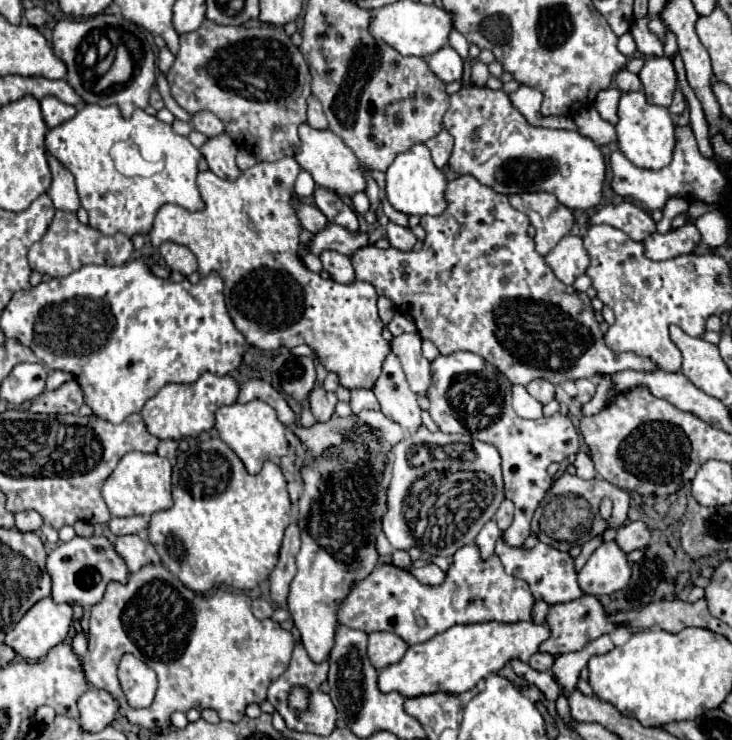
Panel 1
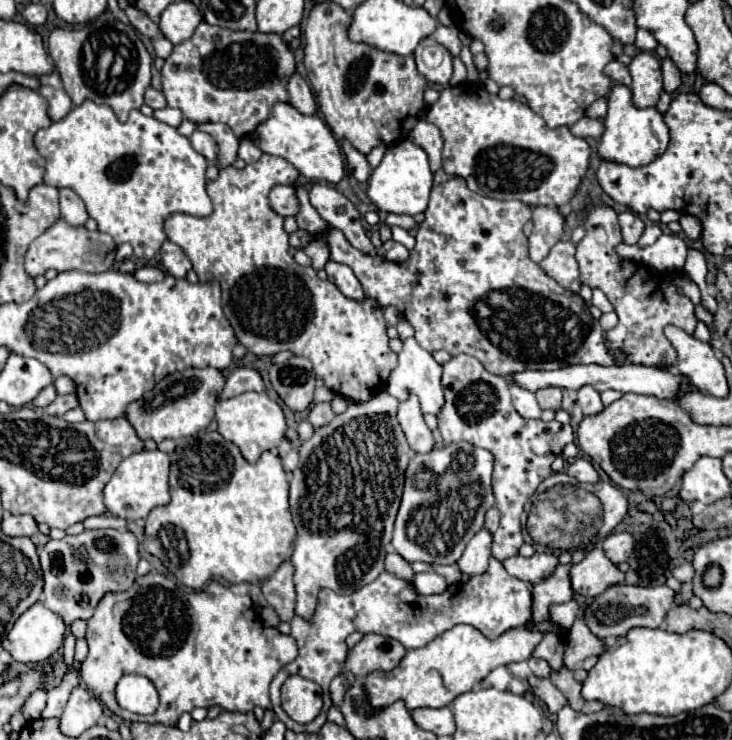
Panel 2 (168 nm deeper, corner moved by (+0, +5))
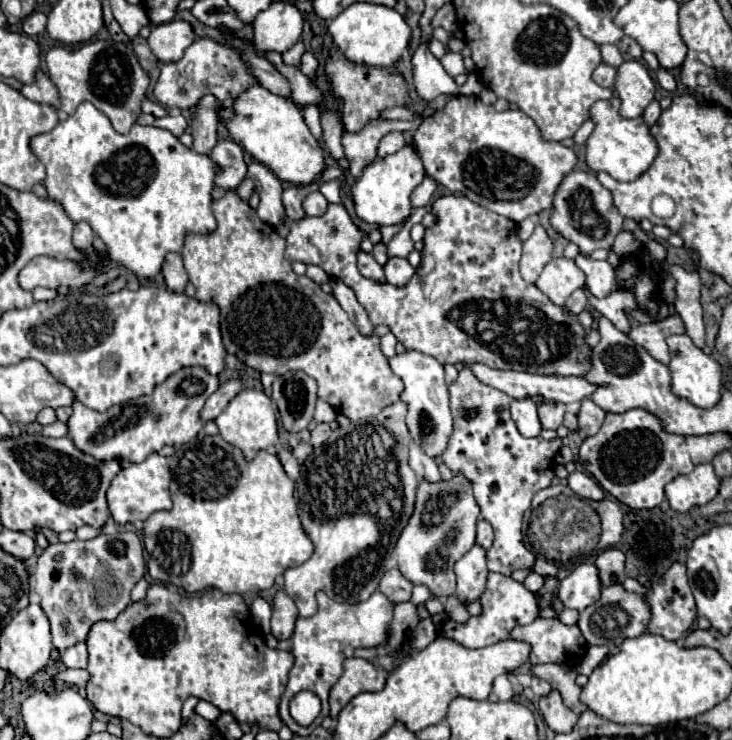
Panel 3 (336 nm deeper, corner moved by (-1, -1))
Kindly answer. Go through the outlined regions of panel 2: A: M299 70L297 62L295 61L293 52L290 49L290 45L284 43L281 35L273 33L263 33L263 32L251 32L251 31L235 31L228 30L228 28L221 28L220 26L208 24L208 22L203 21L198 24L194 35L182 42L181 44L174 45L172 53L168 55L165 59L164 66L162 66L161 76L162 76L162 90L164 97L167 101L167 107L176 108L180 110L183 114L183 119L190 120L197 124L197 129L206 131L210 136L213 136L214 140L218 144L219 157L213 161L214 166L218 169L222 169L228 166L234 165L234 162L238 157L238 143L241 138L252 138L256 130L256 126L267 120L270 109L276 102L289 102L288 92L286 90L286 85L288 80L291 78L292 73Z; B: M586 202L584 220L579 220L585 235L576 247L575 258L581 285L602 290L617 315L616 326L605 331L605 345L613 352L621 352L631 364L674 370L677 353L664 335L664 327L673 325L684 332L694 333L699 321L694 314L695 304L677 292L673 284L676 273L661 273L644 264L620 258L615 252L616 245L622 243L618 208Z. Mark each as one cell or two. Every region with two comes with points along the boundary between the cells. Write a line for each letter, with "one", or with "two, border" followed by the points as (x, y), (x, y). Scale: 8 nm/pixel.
A: two, border (197, 125), (208, 121), (224, 123), (238, 139)
B: one

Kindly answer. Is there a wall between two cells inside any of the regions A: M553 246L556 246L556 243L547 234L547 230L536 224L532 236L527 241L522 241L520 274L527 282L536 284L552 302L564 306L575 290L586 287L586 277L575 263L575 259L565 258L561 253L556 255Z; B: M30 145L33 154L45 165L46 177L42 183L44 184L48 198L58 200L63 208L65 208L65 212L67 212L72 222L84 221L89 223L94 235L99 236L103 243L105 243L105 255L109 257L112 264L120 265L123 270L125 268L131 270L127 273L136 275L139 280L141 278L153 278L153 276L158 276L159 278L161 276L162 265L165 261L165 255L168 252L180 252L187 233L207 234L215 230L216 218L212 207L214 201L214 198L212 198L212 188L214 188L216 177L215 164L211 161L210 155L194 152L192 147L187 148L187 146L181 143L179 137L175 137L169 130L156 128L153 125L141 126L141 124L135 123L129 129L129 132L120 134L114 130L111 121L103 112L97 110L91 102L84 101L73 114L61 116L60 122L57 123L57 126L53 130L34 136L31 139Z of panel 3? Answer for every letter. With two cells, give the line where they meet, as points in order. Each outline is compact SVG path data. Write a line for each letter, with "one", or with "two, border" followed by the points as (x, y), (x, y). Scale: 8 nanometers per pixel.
A: two, border (556, 255), (544, 266), (535, 282)
B: one

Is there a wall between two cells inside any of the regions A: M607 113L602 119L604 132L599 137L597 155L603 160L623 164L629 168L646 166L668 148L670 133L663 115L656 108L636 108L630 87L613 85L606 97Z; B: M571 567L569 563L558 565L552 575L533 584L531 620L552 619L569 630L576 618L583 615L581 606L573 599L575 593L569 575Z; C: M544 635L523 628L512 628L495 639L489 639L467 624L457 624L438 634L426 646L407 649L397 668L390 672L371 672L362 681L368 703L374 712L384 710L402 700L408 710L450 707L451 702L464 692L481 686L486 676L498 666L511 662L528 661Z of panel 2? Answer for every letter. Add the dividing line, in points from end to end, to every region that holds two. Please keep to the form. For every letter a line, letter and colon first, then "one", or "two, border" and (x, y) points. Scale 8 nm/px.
A: one
B: two, border (572, 599), (552, 603), (548, 609), (550, 618)
C: one

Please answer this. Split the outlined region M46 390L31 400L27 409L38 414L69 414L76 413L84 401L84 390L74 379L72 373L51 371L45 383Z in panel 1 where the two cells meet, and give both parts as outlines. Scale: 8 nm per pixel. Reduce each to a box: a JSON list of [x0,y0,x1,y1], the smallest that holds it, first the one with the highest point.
[[45,370,74,390],[27,378,84,414]]

